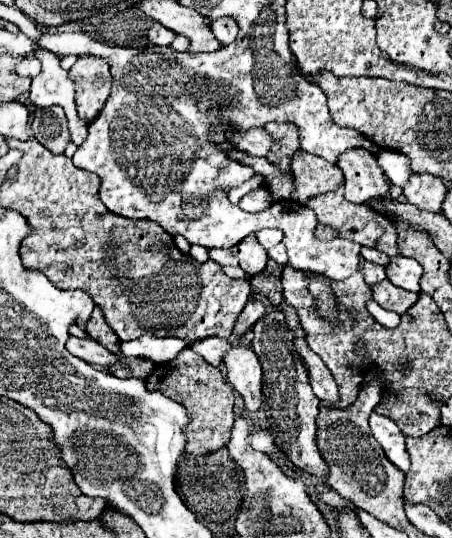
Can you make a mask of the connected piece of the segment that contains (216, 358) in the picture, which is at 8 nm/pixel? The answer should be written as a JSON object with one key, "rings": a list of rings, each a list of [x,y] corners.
{"rings":[[[204,338],[202,342],[188,342],[188,348],[196,350],[196,354],[200,354],[212,366],[220,366],[228,346],[230,344],[226,338]]]}

